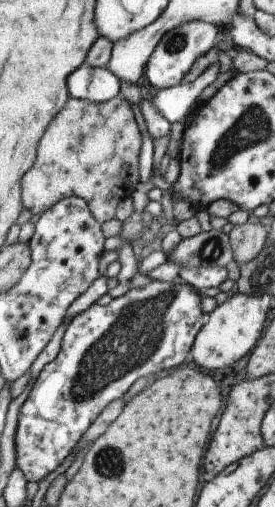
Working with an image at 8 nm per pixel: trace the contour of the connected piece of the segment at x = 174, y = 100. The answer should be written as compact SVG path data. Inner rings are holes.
M218 61L210 63L207 69L200 72L191 82L158 90L157 94L151 98L155 109L164 115L170 124L180 122L188 112L190 104L199 102L198 95L204 87L218 76L218 65Z

